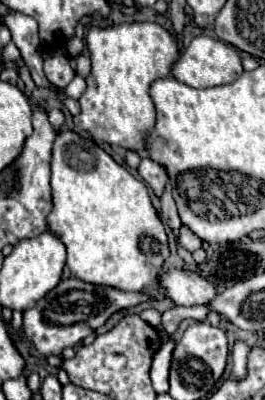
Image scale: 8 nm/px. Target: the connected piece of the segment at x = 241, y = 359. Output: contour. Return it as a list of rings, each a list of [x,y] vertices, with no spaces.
[[[235,342],[233,346],[233,380],[243,380],[247,376],[247,354],[249,346],[243,342]]]

